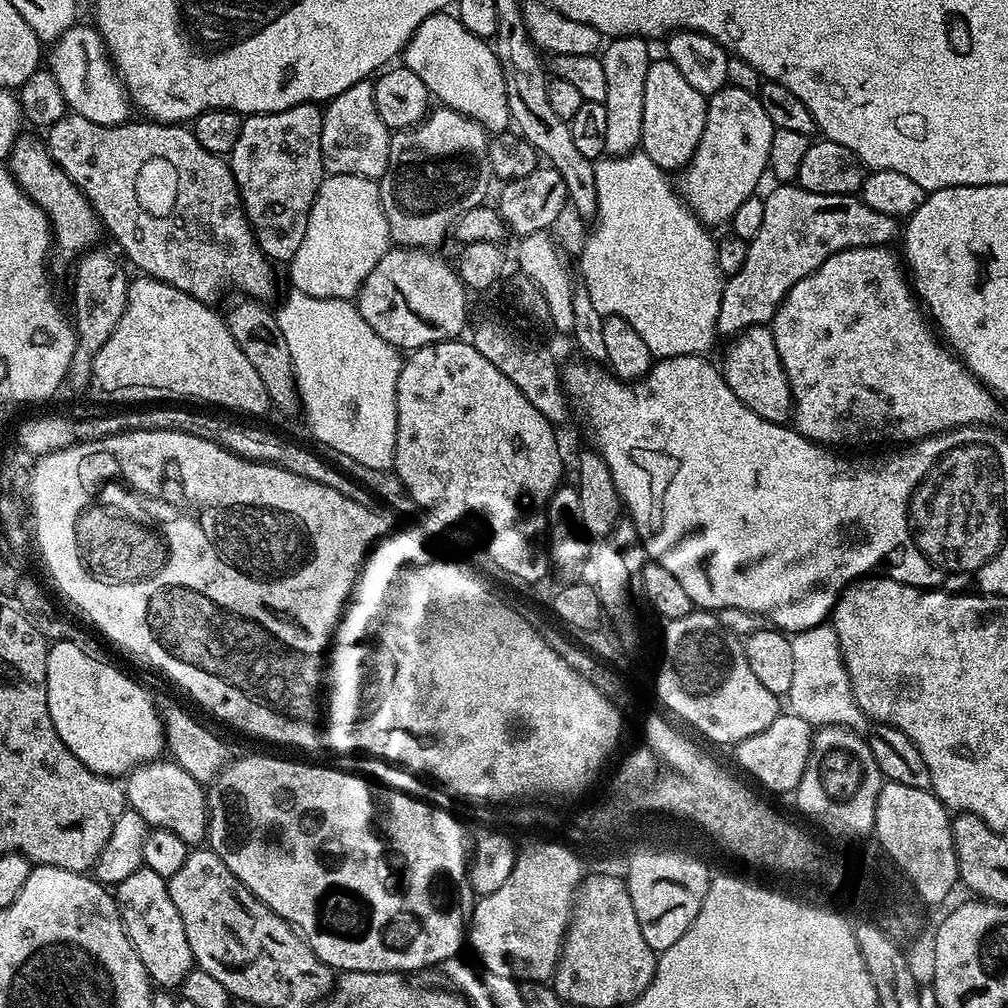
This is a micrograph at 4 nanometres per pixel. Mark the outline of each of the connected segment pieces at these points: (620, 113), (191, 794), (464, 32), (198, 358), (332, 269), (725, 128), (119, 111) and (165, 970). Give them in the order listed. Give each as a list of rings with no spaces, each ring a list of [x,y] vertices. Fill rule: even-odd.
[[[613,37],[601,51],[606,81],[606,146],[609,155],[623,156],[635,151],[641,142],[643,91],[646,90],[646,73],[652,54],[645,37]],[[609,44],[609,45],[608,45]]]
[[[157,758],[149,763],[136,765],[127,773],[122,787],[127,807],[142,814],[142,818],[152,828],[170,830],[189,846],[199,845],[205,839],[208,831],[205,785],[190,778],[190,774],[186,774],[182,766],[173,764],[171,759]]]
[[[450,12],[436,13],[408,40],[402,53],[403,65],[426,83],[429,93],[443,107],[477,121],[492,134],[509,129],[511,116],[506,102],[506,84],[495,47],[485,38],[468,31]]]
[[[137,275],[128,285],[126,310],[114,326],[114,334],[92,359],[92,380],[108,392],[120,392],[123,388],[157,388],[172,396],[185,396],[188,400],[201,400],[204,404],[217,404],[232,412],[245,412],[245,417],[256,418],[269,411],[270,401],[262,378],[250,366],[250,358],[242,354],[234,334],[230,334],[225,317],[215,311],[215,307],[203,304],[198,298],[178,290],[153,276]]]
[[[325,175],[306,222],[302,246],[287,265],[291,287],[314,298],[352,300],[389,247],[379,183],[370,177]]]
[[[725,86],[713,96],[707,97],[706,126],[702,130],[702,138],[690,158],[690,162],[682,170],[684,176],[678,180],[678,191],[683,196],[694,215],[706,226],[731,221],[734,210],[746,202],[746,198],[757,195],[756,187],[760,179],[768,172],[768,159],[770,158],[770,142],[774,131],[770,117],[766,110],[762,110],[762,102],[755,92],[733,86]]]
[[[77,22],[49,48],[52,49],[48,52],[47,71],[52,72],[62,89],[62,98],[66,98],[75,115],[99,124],[122,124],[129,119],[130,101],[124,91],[124,81],[117,76],[104,40],[95,27],[88,25],[87,28],[83,22]]]
[[[141,866],[130,878],[115,885],[114,895],[120,920],[138,958],[142,958],[142,966],[146,966],[148,979],[164,990],[179,989],[186,974],[192,971],[194,961],[190,942],[186,942],[186,926],[182,926],[182,918],[178,918],[178,910],[170,902],[167,879]]]

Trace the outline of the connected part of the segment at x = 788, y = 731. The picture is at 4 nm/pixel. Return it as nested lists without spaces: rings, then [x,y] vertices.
[[[782,714],[758,734],[735,745],[736,760],[761,784],[772,792],[795,793],[798,782],[806,770],[806,762],[812,753],[814,728],[802,718]]]

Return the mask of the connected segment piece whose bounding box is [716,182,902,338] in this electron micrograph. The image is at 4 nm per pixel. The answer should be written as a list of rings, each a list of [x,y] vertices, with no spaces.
[[[780,182],[775,185],[769,196],[763,197],[762,227],[758,234],[748,241],[746,262],[742,262],[742,270],[738,274],[727,277],[722,290],[722,306],[718,310],[717,333],[724,338],[732,338],[745,332],[747,328],[758,328],[771,325],[776,307],[786,298],[790,286],[802,278],[806,278],[826,258],[838,254],[842,250],[851,248],[878,248],[891,245],[892,239],[899,237],[902,232],[897,217],[890,214],[881,214],[878,210],[870,210],[859,195],[831,196],[818,194],[801,188],[796,182]]]

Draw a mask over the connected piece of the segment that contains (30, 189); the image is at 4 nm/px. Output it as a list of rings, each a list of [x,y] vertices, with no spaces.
[[[21,134],[16,138],[12,147],[12,155],[6,161],[16,185],[22,189],[35,204],[48,216],[52,226],[52,239],[55,251],[60,251],[64,256],[79,257],[81,254],[95,249],[100,240],[102,225],[99,216],[90,206],[90,202],[70,182],[70,178],[54,162],[48,152],[48,145],[43,139],[36,136]]]

